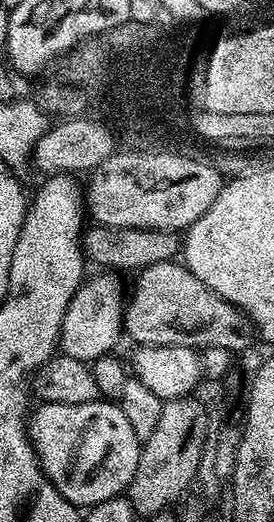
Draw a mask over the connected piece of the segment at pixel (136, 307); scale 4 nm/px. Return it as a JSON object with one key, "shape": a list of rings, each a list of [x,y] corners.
{"shape":[[[163,260],[139,269],[134,279],[136,285],[130,288],[124,308],[123,331],[137,345],[186,346],[197,350],[222,347],[237,354],[254,336],[252,321],[246,313],[214,294],[206,282],[198,282],[183,263]]]}

